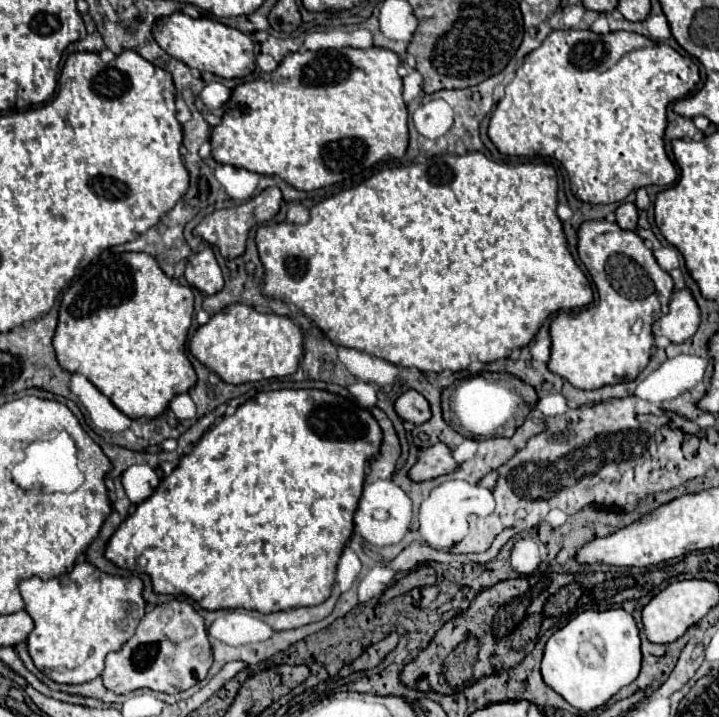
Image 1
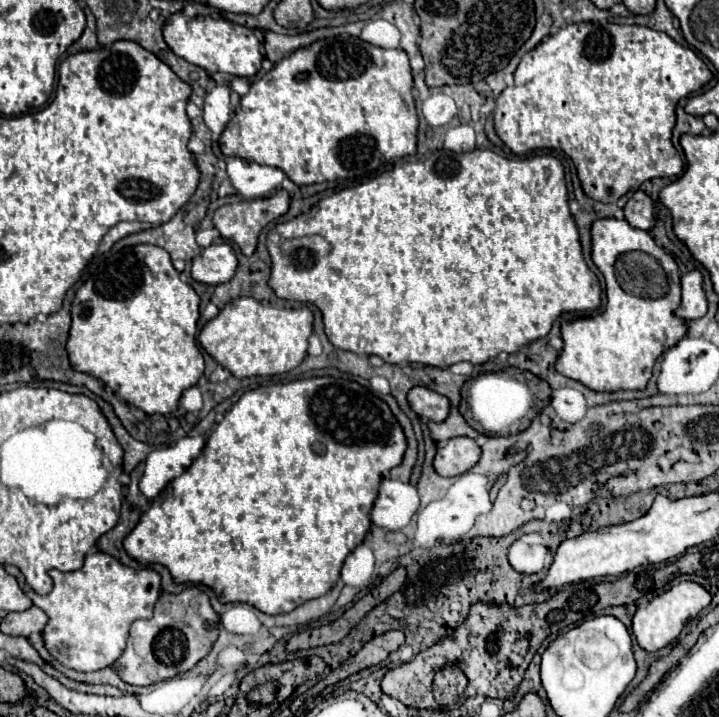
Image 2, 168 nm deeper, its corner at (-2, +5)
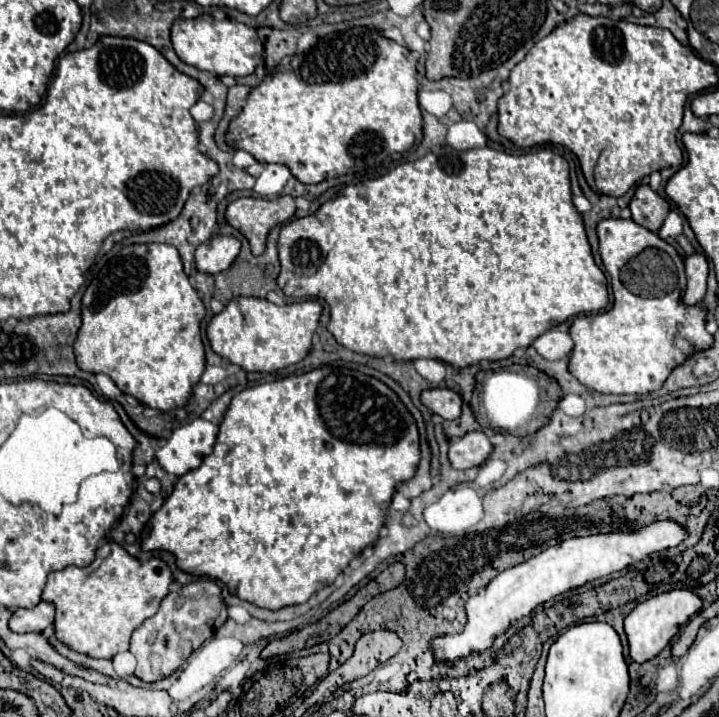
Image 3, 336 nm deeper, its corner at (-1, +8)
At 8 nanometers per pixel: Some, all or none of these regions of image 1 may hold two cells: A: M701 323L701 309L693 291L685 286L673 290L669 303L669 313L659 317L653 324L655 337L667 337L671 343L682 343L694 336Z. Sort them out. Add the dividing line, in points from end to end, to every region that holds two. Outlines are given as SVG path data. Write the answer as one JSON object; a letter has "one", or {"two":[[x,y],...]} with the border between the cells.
{"A":"one"}

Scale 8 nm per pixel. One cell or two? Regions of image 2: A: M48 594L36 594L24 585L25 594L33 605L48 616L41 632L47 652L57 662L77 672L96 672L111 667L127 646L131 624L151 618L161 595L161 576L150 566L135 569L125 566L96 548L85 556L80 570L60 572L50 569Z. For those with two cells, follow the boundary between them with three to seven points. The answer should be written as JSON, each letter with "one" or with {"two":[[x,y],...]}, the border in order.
{"A":"one"}

